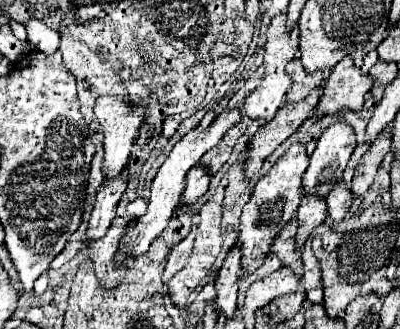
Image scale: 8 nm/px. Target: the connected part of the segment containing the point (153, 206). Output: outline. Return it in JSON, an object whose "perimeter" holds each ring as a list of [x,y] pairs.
{"perimeter":[[[231,108],[231,110],[225,110],[223,114],[219,114],[205,130],[197,130],[193,128],[191,132],[187,132],[171,150],[169,158],[165,160],[165,164],[159,168],[153,184],[151,184],[151,198],[149,198],[149,204],[147,204],[147,212],[145,216],[137,218],[131,226],[127,226],[127,232],[123,234],[121,238],[121,248],[115,256],[115,262],[121,264],[127,256],[139,256],[143,252],[147,252],[147,248],[151,246],[151,242],[165,230],[173,210],[177,208],[179,204],[179,198],[181,198],[181,192],[183,192],[183,186],[185,186],[185,178],[187,178],[187,170],[191,170],[205,152],[209,152],[213,146],[219,144],[219,140],[225,136],[225,132],[233,126],[237,126],[241,122],[243,114],[239,108]]]}

